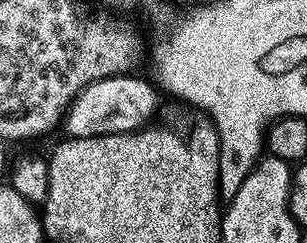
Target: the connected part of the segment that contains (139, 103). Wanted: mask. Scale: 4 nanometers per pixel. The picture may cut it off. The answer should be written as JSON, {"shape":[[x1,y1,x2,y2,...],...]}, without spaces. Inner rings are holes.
{"shape":[[137,74,113,75,107,79,101,79,95,83,89,83,70,103,66,110,64,120,65,134,71,139,83,139,84,137,100,137,101,135,115,135,116,133,128,133,129,131,141,131,151,122,154,110,158,107,158,95,155,84,149,78,137,79]]}

